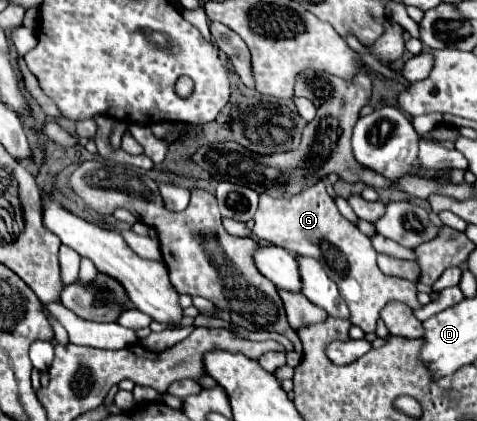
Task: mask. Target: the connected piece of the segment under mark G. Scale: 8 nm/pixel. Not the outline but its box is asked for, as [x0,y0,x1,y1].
[253,180,421,332]

